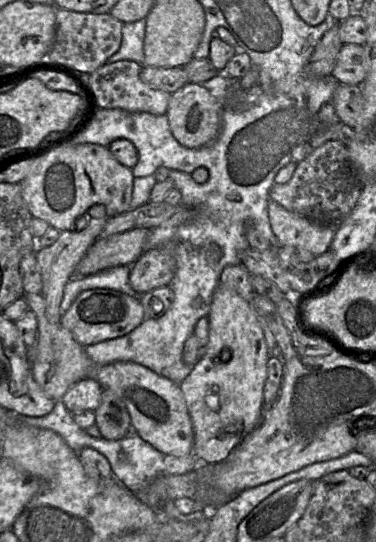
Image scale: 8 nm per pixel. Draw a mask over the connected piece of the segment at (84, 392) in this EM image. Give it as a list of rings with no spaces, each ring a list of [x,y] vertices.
[[[84,378],[71,386],[61,401],[72,414],[84,410],[95,411],[100,404],[102,391],[96,380]]]

